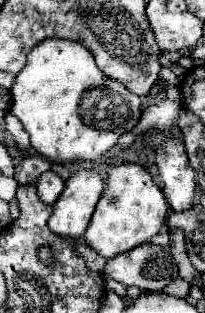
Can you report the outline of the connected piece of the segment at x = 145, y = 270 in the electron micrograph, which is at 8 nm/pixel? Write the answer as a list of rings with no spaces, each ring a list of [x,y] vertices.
[[[150,242],[132,248],[106,262],[104,274],[122,282],[124,286],[136,286],[140,290],[162,290],[174,278],[178,278],[178,266],[168,246],[154,246]]]

